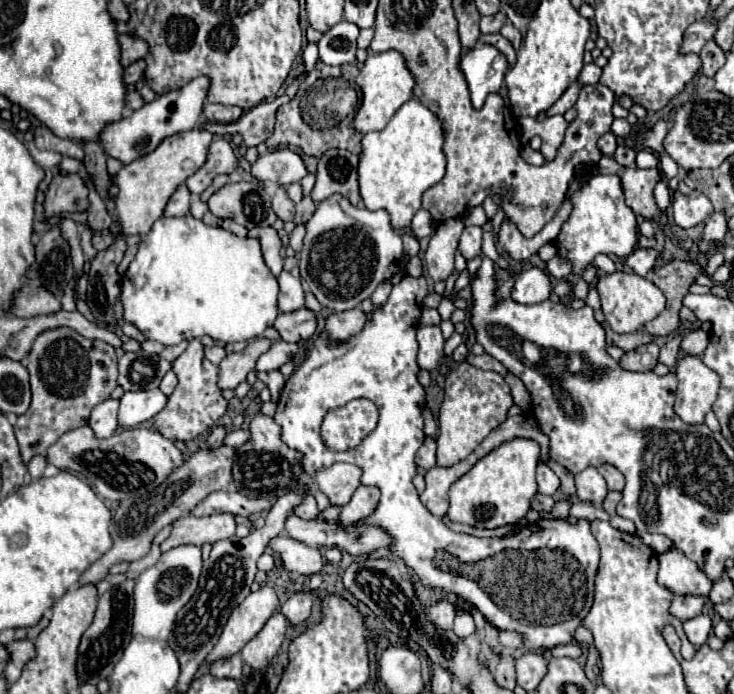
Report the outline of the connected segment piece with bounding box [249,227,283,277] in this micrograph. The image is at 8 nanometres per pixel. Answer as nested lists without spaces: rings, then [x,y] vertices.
[[[255,227],[249,231],[249,237],[259,239],[265,265],[271,269],[271,273],[275,277],[279,277],[279,273],[283,271],[283,259],[279,253],[281,251],[281,239],[279,239],[277,231],[273,227]]]

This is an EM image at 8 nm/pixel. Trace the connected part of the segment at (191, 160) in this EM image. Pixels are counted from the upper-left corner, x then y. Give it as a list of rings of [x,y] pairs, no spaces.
[[[195,127],[187,133],[167,137],[151,155],[145,155],[135,163],[125,165],[117,173],[119,197],[115,201],[115,207],[117,207],[117,219],[123,223],[123,233],[147,235],[151,223],[163,215],[163,209],[169,197],[175,193],[175,189],[181,183],[185,183],[185,179],[193,175],[207,161],[207,149],[211,141],[213,135],[209,131],[201,131]]]

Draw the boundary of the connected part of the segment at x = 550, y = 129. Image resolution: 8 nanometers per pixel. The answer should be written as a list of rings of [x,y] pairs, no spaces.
[[[555,115],[555,117],[543,119],[543,121],[537,121],[537,119],[531,119],[531,117],[523,117],[519,121],[519,125],[521,125],[523,143],[525,143],[525,139],[531,139],[533,135],[539,135],[543,139],[541,155],[545,157],[545,161],[553,161],[555,155],[557,155],[559,145],[563,143],[563,135],[565,135],[565,129],[567,129],[569,123],[561,115]]]

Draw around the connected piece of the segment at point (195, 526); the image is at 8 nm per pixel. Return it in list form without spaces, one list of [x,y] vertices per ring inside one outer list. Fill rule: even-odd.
[[[227,513],[209,515],[209,517],[193,517],[185,515],[173,523],[171,535],[161,543],[161,551],[169,551],[179,545],[197,545],[217,543],[221,539],[229,539],[235,535],[235,517]]]

